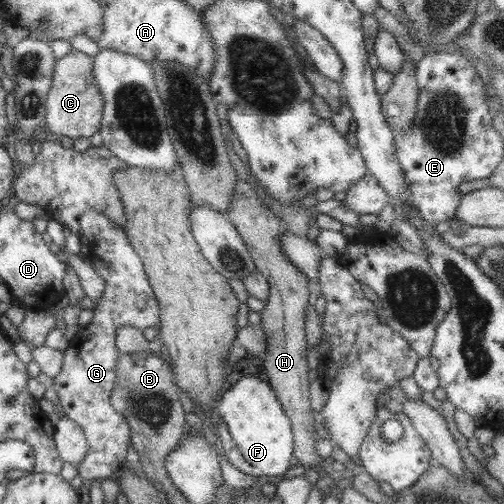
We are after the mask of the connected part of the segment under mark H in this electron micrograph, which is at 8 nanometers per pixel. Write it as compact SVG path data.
M239 180L233 190L233 197L230 198L228 209L223 215L235 227L248 248L247 253L249 253L254 267L268 282L268 298L265 300L263 309L259 312L259 326L266 332L268 342L262 362L263 370L267 376L268 386L273 390L283 412L289 419L293 456L297 458L297 462L301 466L314 469L314 466L320 464L322 459L315 453L314 420L308 398L307 371L309 363L305 359L306 338L303 324L304 310L308 304L308 278L301 274L295 265L289 263L289 259L281 251L279 237L285 232L287 218L279 219L269 209L259 202L255 190L250 184Z

